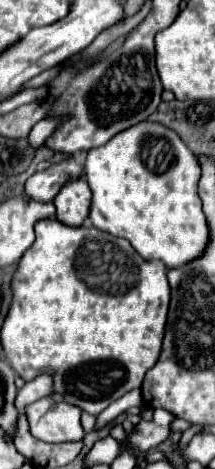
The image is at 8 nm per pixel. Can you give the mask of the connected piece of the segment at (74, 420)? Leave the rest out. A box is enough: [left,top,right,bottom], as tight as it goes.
[25,398,83,442]

